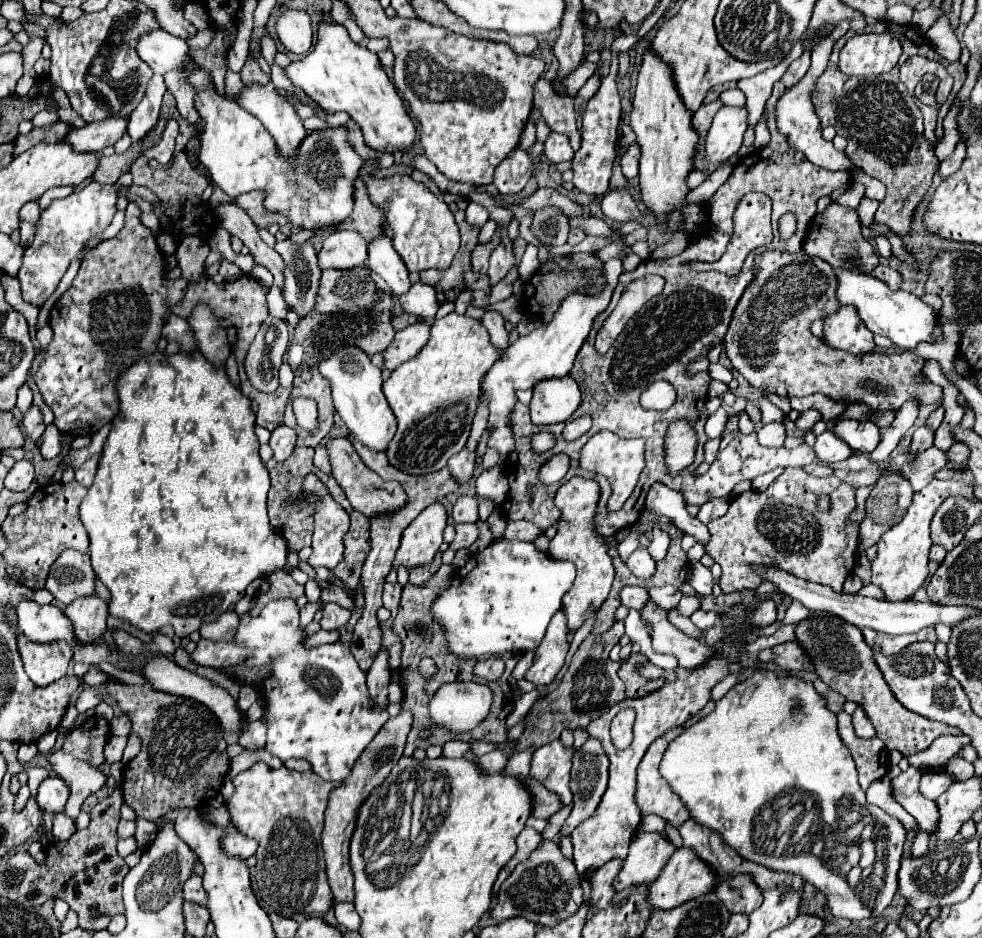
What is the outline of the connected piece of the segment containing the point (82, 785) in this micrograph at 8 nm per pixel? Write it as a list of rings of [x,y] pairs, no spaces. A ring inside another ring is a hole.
[[[49,731],[45,735],[41,735],[35,745],[39,755],[43,755],[57,777],[61,777],[65,781],[65,785],[69,787],[69,799],[65,805],[65,813],[71,819],[77,819],[83,801],[99,791],[105,783],[107,783],[107,775],[99,769],[89,765],[89,761],[81,761],[77,757],[73,757],[71,753],[65,753],[63,749],[53,749],[55,747],[55,739],[57,739],[57,731]]]

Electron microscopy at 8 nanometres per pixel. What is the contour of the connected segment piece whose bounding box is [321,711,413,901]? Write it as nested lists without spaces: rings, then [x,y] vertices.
[[[401,711],[397,717],[391,717],[381,727],[377,737],[361,753],[359,761],[353,765],[351,775],[329,795],[329,805],[325,811],[325,829],[323,829],[321,839],[323,839],[323,851],[325,851],[325,863],[327,863],[327,877],[329,877],[329,885],[331,885],[335,901],[353,901],[355,899],[353,873],[351,873],[351,865],[349,865],[349,843],[351,843],[351,835],[355,829],[357,811],[365,803],[365,799],[371,795],[371,791],[385,781],[385,777],[395,767],[395,763],[401,759],[405,739],[411,731],[411,723],[413,723],[413,715],[407,711]]]

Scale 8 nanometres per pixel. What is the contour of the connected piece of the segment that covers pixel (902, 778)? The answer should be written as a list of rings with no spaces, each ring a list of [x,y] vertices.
[[[909,767],[905,773],[891,779],[891,791],[895,801],[915,817],[919,827],[927,833],[933,833],[933,829],[937,827],[937,805],[935,801],[929,801],[919,793],[919,777],[919,771],[915,767]]]

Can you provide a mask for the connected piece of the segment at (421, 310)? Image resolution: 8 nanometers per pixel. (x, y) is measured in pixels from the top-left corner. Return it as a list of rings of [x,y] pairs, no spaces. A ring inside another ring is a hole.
[[[415,283],[415,285],[411,285],[411,289],[405,295],[399,295],[397,299],[407,313],[425,317],[425,321],[429,321],[429,323],[435,321],[435,313],[439,309],[439,303],[437,303],[433,287],[423,285],[423,283]]]

